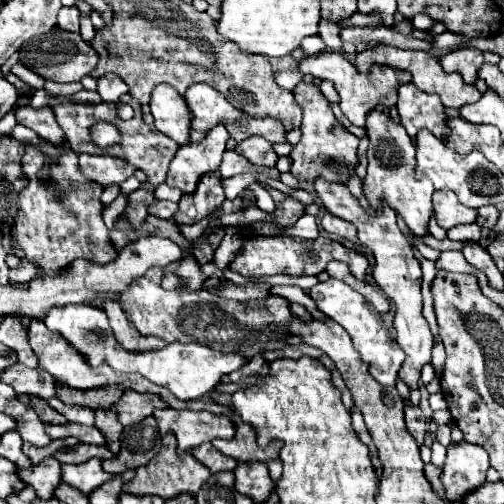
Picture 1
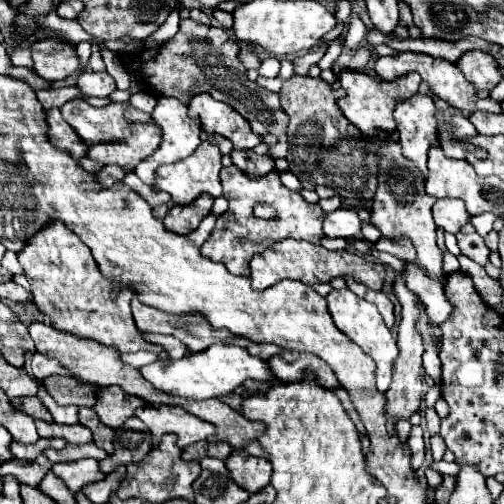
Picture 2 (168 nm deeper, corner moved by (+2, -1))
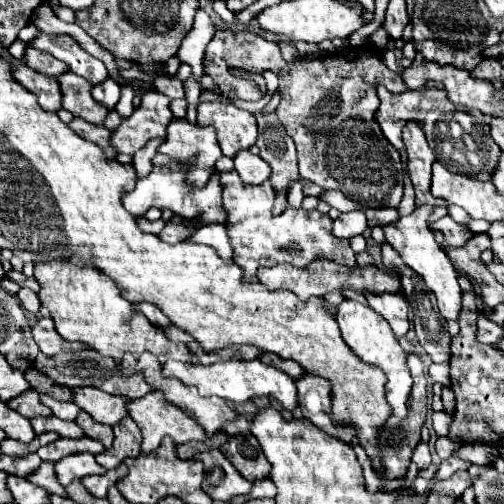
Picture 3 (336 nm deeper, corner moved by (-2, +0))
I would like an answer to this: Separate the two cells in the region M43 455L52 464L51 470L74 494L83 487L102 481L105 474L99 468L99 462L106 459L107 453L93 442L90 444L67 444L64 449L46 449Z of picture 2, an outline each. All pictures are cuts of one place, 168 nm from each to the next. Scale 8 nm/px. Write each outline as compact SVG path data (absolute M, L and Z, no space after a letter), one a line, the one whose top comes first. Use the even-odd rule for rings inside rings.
M92 442L83 445L67 444L62 450L48 448L44 451L43 455L46 456L47 460L50 460L51 464L56 464L73 462L86 458L102 462L103 459L106 459L107 453L104 449L100 449Z
M91 458L52 464L51 470L54 475L66 483L67 488L74 494L82 491L83 487L89 483L102 481L105 477L99 468L99 462Z

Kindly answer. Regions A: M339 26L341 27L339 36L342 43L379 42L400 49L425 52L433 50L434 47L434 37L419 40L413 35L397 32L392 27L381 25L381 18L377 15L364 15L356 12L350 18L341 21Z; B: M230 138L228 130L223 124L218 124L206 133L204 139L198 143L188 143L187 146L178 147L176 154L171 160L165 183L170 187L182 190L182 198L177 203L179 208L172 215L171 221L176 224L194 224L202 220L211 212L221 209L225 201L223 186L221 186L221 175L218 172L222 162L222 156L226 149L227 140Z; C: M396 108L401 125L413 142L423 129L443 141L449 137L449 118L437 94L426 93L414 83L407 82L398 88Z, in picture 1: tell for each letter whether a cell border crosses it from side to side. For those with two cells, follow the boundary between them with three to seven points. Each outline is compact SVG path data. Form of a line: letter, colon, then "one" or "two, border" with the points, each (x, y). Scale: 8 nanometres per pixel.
A: two, border (380, 25), (367, 24), (341, 28)
B: two, border (217, 171), (206, 174), (190, 194), (186, 193), (184, 195)
C: one

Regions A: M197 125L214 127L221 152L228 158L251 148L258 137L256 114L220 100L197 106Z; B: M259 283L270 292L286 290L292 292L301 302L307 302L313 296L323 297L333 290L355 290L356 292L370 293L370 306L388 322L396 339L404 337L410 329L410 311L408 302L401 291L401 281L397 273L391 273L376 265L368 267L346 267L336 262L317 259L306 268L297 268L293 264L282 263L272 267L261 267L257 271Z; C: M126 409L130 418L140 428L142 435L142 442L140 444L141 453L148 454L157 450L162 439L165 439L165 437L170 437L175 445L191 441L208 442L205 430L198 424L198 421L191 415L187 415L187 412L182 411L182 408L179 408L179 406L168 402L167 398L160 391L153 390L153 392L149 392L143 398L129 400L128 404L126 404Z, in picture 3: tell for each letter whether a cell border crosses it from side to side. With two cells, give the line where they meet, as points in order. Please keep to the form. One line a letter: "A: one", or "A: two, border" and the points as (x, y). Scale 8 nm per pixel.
A: one
B: two, border (401, 292), (385, 292), (370, 293)
C: one

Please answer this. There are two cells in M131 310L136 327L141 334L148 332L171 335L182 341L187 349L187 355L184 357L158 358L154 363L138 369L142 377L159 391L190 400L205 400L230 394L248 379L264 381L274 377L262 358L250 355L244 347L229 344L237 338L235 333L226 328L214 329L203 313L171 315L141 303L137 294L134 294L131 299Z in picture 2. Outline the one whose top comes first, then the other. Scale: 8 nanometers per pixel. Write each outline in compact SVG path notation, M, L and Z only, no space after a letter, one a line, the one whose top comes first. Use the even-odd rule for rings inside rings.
M134 294L131 299L131 310L136 327L141 331L141 334L148 332L151 334L171 335L182 341L189 353L204 351L204 349L208 349L208 347L215 344L229 344L230 341L237 338L235 333L226 328L214 329L207 321L207 317L203 316L203 313L189 313L182 314L181 316L171 315L141 303L138 300L137 294Z
M215 344L201 352L187 352L178 359L158 358L154 363L140 367L138 372L159 391L190 400L220 398L234 392L248 379L264 381L274 377L262 358L252 356L244 347L233 344Z

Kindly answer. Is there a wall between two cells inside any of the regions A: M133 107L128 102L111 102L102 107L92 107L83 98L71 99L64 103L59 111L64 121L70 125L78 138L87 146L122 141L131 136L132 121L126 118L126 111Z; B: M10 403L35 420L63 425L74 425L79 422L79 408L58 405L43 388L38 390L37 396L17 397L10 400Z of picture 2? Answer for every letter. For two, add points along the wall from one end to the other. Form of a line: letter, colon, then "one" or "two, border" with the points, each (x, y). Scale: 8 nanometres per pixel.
A: one
B: two, border (37, 396), (37, 399), (48, 411), (53, 421)

